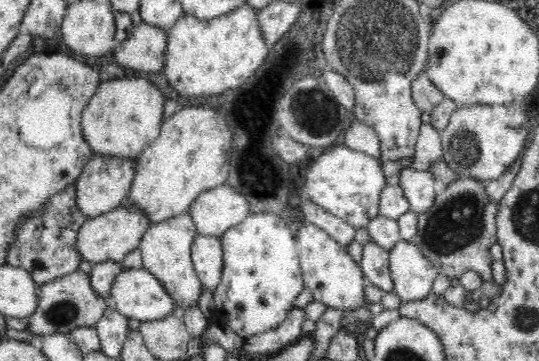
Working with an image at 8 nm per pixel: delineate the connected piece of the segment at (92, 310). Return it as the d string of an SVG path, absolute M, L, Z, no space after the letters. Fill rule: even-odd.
M79 269L69 275L49 281L39 287L36 293L35 311L29 316L29 333L31 335L70 334L76 328L95 326L106 310L107 297L101 297L92 291L89 283L90 274Z

